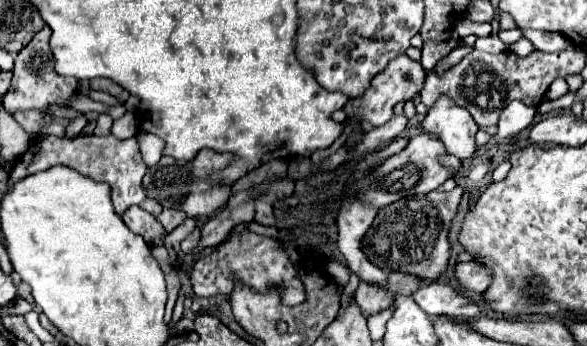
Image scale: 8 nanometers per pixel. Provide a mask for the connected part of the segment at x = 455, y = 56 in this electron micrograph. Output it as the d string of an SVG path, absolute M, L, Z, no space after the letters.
M468 45L454 48L446 57L436 64L433 70L438 76L442 77L448 69L459 63L462 58L464 58L464 56L469 54L472 50L473 48Z

